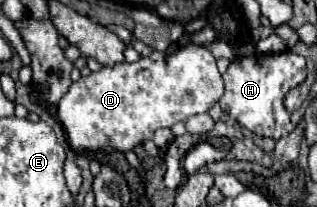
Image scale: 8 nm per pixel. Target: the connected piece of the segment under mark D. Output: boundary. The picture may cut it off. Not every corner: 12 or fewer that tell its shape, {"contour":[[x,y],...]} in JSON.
{"contour":[[208,47],[72,83],[74,151],[130,151],[224,93]]}

